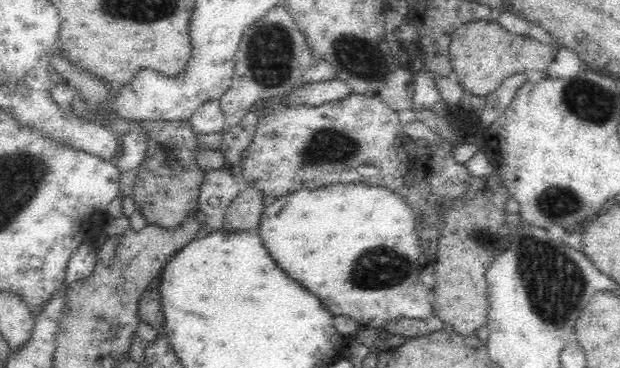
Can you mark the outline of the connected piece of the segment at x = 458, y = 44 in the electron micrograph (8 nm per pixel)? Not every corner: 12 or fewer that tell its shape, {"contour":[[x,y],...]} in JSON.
{"contour":[[498,21],[453,32],[462,91],[485,97],[513,74],[547,74],[556,44]]}

